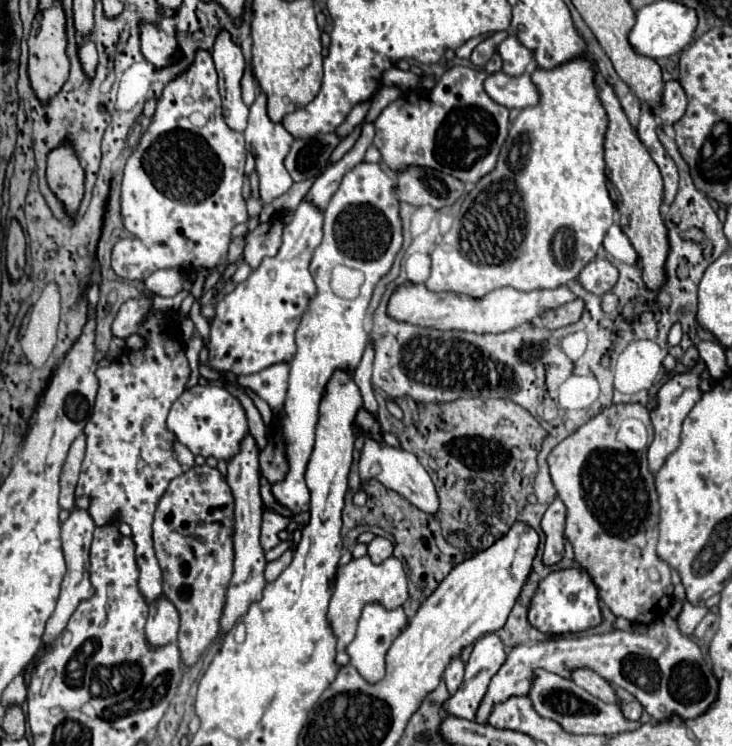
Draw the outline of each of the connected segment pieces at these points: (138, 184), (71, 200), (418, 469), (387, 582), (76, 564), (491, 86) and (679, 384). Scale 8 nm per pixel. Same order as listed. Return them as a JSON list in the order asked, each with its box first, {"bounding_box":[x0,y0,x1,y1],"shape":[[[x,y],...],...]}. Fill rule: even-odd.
[{"bounding_box":[111,49,249,279],"shape":[[[197,49],[189,69],[169,81],[163,89],[163,95],[157,101],[153,121],[125,165],[121,185],[121,215],[125,229],[137,239],[119,239],[113,247],[111,265],[121,279],[147,279],[151,273],[169,267],[195,271],[199,267],[213,269],[225,263],[233,227],[237,223],[245,223],[249,217],[241,193],[247,149],[243,133],[229,129],[223,121],[219,103],[221,97],[217,89],[217,73],[211,53],[205,49]],[[197,109],[201,109],[203,113],[211,113],[205,127],[195,127],[189,121],[189,115]]]},{"bounding_box":[47,141,85,217],"shape":[[[63,141],[47,155],[47,183],[51,191],[63,201],[67,213],[73,217],[83,199],[85,171],[69,141]]]},{"bounding_box":[359,437,439,513],"shape":[[[367,437],[360,453],[359,476],[362,481],[377,479],[381,485],[399,493],[401,497],[405,497],[407,501],[411,501],[415,507],[419,507],[425,513],[435,513],[439,507],[439,499],[437,499],[429,473],[423,469],[423,465],[417,461],[417,457],[405,449],[397,449],[397,447],[385,445],[383,441],[375,441],[375,439]]]},{"bounding_box":[329,555,407,651],"shape":[[[369,555],[351,559],[345,567],[337,571],[335,577],[335,589],[329,605],[329,621],[333,627],[333,633],[337,635],[337,651],[343,651],[353,639],[355,629],[361,617],[361,609],[369,603],[379,603],[385,609],[397,609],[407,601],[407,577],[403,571],[403,563],[397,557],[389,557],[383,563],[373,563]]]},{"bounding_box":[43,509,95,647],"shape":[[[73,509],[69,513],[69,519],[61,525],[61,541],[63,541],[63,553],[65,553],[65,561],[67,561],[67,573],[65,573],[65,579],[61,585],[61,595],[59,595],[57,607],[45,627],[43,643],[47,647],[51,647],[53,641],[57,639],[57,635],[63,631],[69,617],[81,603],[81,599],[89,599],[93,595],[93,585],[89,583],[89,547],[93,541],[93,531],[95,531],[95,523],[93,523],[89,511],[85,511],[85,509]]]},{"bounding_box":[485,73,539,109],"shape":[[[505,73],[489,75],[485,81],[485,91],[491,95],[491,99],[509,109],[525,109],[539,103],[539,91],[529,73],[523,73],[519,77]]]},{"bounding_box":[647,363,703,473],"shape":[[[699,363],[697,367],[691,369],[691,373],[683,373],[683,375],[673,375],[657,393],[657,409],[651,411],[651,423],[655,429],[655,439],[649,445],[647,457],[649,457],[649,467],[653,473],[657,473],[661,469],[661,465],[665,463],[667,455],[671,455],[677,445],[679,445],[679,435],[681,435],[681,423],[687,417],[687,413],[691,411],[691,407],[701,399],[701,391],[699,391],[699,375],[703,371],[703,363]]]}]

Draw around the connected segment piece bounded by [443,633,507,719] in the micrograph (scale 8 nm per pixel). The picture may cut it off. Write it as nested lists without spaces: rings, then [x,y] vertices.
[[[495,633],[483,635],[477,641],[477,647],[473,649],[467,661],[461,689],[445,701],[443,709],[449,715],[461,717],[461,719],[475,719],[477,709],[487,693],[489,681],[501,669],[505,659],[507,655],[505,655],[501,639]]]

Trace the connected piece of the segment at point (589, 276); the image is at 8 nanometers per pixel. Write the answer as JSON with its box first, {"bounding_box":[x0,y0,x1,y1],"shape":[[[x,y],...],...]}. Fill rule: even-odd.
{"bounding_box":[579,259,617,295],"shape":[[[593,259],[581,273],[579,273],[579,283],[595,293],[595,295],[605,295],[613,289],[613,285],[617,283],[617,267],[607,261],[607,259]]]}

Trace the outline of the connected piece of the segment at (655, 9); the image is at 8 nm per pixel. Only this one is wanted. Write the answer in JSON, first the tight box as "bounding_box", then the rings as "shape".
{"bounding_box":[629,1,697,59],"shape":[[[659,1],[659,3],[651,3],[647,7],[641,7],[637,11],[637,21],[635,21],[633,29],[629,31],[629,43],[639,55],[645,55],[651,59],[671,57],[675,53],[681,53],[691,43],[695,27],[697,27],[695,11],[683,7],[681,3]]]}

